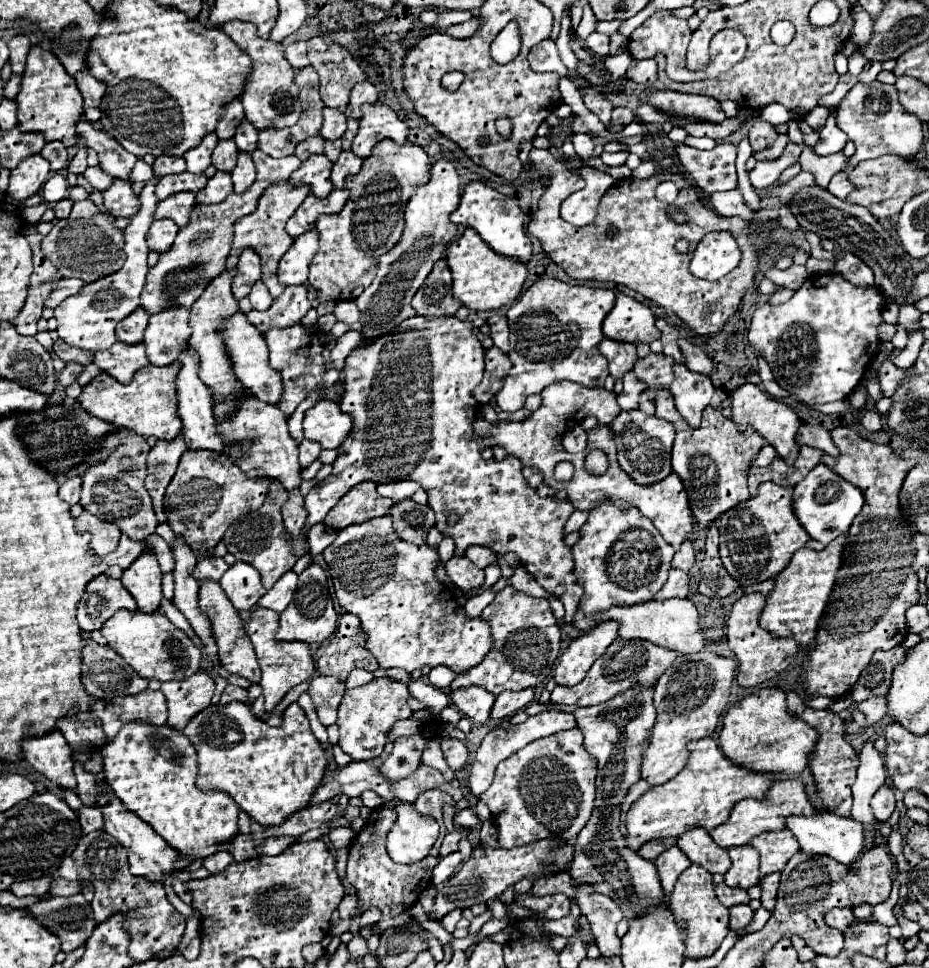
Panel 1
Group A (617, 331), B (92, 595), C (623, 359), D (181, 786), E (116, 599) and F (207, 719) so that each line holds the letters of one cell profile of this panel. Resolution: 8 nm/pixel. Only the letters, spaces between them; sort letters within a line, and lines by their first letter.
A
B E
C
D
F

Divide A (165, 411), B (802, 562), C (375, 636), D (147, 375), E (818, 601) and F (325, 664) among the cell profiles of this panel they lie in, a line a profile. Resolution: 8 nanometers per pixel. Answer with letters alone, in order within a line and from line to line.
A D
B E
C
F

